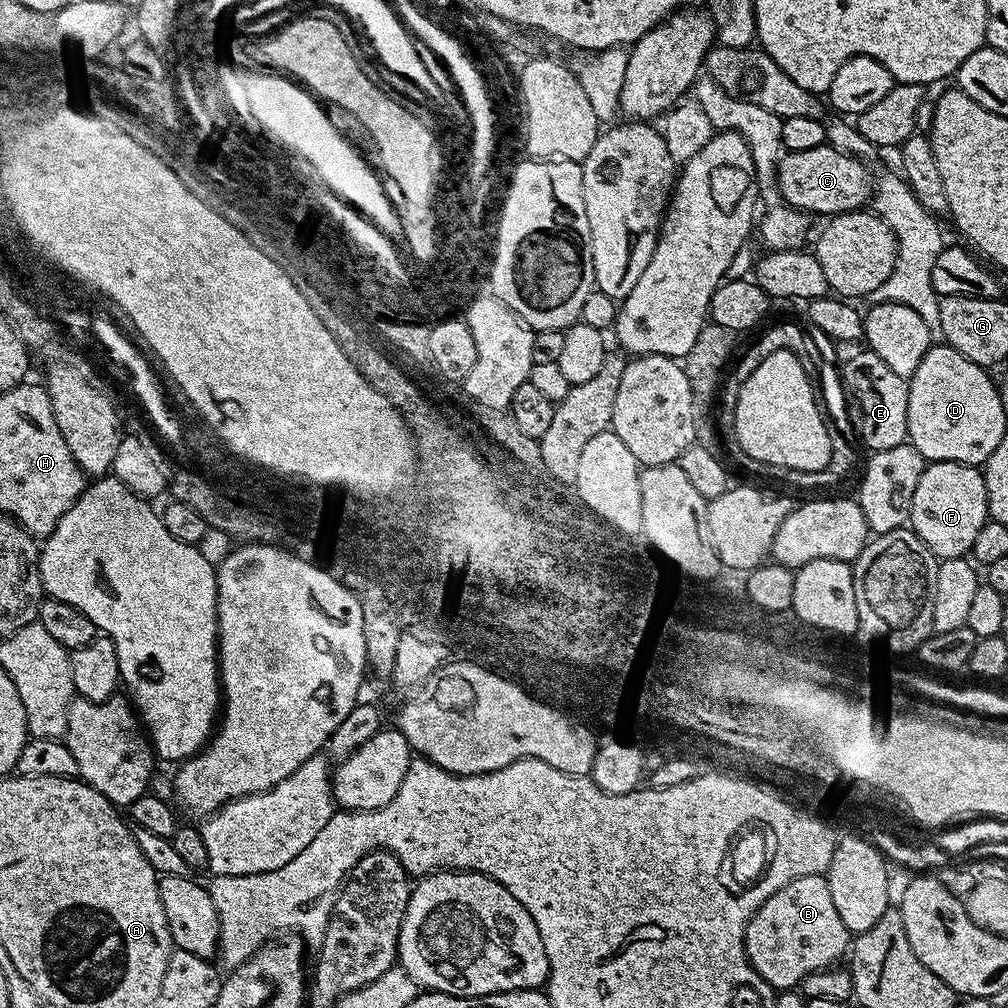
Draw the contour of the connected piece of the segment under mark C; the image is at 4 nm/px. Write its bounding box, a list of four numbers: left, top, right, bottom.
[776,142,874,218]

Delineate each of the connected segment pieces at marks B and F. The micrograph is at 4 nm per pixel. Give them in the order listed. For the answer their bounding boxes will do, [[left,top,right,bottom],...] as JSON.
[[744,874,850,990],[911,460,989,558]]

